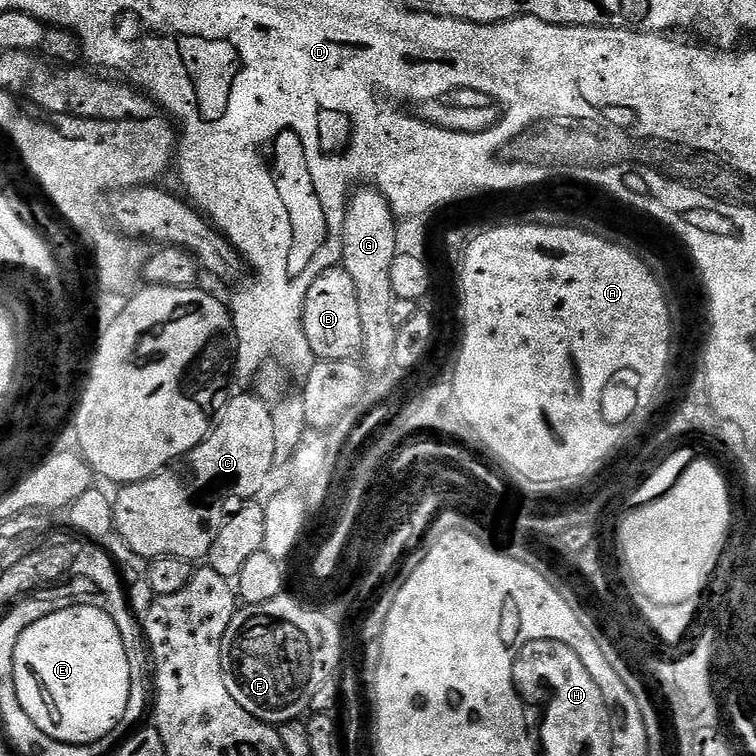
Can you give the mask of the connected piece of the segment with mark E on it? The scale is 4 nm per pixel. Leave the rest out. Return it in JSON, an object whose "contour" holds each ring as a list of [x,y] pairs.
{"contour":[[[75,604],[34,622],[34,626],[26,626],[18,646],[14,646],[10,684],[16,689],[22,710],[30,714],[30,722],[42,734],[67,744],[96,744],[111,737],[126,714],[126,702],[130,702],[130,662],[126,662],[126,646],[114,618],[94,606]]]}

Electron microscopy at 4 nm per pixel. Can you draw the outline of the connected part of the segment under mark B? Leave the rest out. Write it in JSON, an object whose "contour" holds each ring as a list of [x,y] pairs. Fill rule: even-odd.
{"contour":[[[343,266],[327,268],[321,276],[312,280],[312,285],[304,295],[302,319],[306,342],[317,361],[356,362],[361,359],[364,350],[361,311],[358,310],[354,282]]]}

